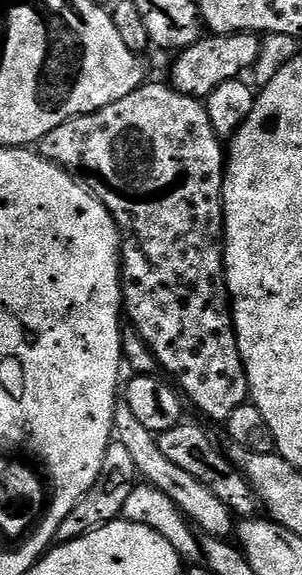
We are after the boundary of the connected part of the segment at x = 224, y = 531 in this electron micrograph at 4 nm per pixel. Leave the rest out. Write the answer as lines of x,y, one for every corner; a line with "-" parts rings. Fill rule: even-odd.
125,400
120,401
115,407
113,434
121,444
125,444
125,449
133,455
133,464
137,464
139,477
144,483
165,492
165,496
169,496
169,500
173,500
175,505
200,531
202,531
201,529
205,530
203,532
206,535
212,538
230,539
232,537
233,515
230,508
221,500
217,500
217,496
213,496
213,492
209,492
209,488
205,488
205,484
201,484
196,478
189,476
189,472
185,472
185,468
177,468
177,464
173,464
173,460
165,457
165,452
161,452
159,447
158,437
152,434
149,428
145,428
145,424
141,424
141,420
137,420
137,416
133,416
133,408
129,408
129,404

